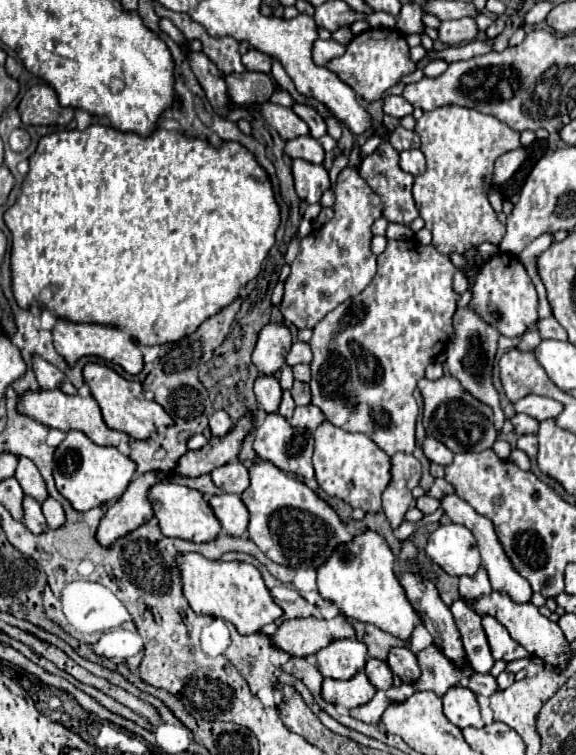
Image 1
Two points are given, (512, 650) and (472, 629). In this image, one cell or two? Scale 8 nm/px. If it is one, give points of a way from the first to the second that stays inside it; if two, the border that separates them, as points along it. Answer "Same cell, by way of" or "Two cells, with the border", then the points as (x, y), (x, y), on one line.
Two cells, with the border (482, 617), (482, 626), (484, 627), (484, 632), (486, 633), (489, 642), (489, 647), (495, 661)

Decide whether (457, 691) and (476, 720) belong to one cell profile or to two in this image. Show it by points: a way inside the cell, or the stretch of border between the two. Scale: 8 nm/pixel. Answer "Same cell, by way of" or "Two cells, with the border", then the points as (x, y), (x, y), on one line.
Same cell, by way of (463, 708)

